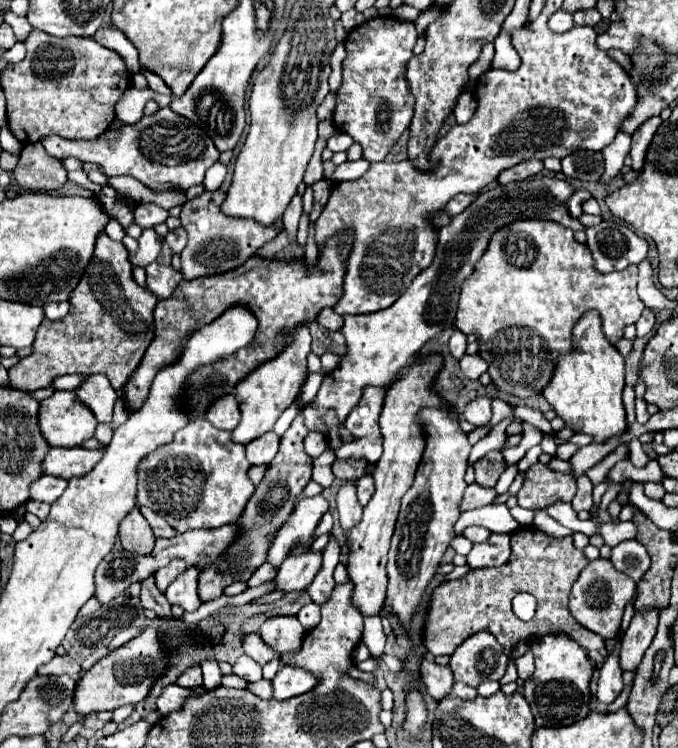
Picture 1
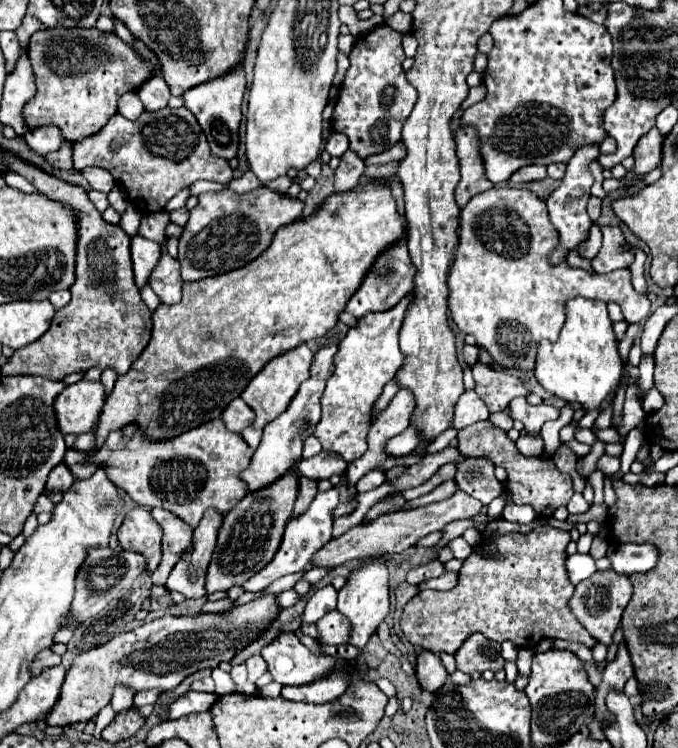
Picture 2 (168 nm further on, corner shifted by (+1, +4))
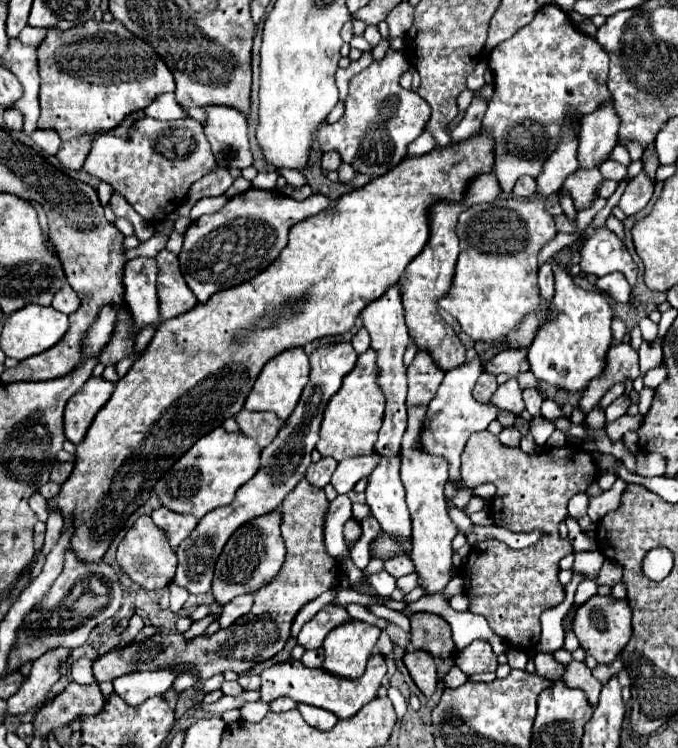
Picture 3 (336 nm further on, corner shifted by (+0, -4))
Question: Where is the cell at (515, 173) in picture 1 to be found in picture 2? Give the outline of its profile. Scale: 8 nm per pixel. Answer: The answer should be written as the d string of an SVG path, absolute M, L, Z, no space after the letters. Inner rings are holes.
M528 165L528 167L522 167L518 169L510 181L512 183L530 183L530 181L540 181L546 177L546 167L542 165Z

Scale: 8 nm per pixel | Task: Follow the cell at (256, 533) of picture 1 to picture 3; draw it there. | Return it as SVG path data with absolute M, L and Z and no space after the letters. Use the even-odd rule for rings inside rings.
M273 511L273 515L261 515L259 519L251 519L251 523L245 523L239 527L231 539L225 543L217 563L215 563L215 577L213 577L213 597L217 603L225 605L237 595L257 591L265 587L281 569L285 561L285 545L281 537L281 513Z

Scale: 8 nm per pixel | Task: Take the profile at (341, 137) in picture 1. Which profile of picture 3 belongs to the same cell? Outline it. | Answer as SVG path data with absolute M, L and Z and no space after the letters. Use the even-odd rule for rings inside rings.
M327 151L327 153L323 153L321 165L323 165L325 171L335 171L335 169L339 169L339 165L341 165L339 153L337 153L337 151Z

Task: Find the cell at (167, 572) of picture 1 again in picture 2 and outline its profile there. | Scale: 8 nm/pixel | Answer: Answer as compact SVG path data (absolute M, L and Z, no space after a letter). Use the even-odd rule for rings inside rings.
M152 509L152 517L164 529L162 561L160 561L158 569L152 573L152 581L154 581L154 585L164 585L172 567L182 557L182 551L190 545L192 527L186 521L182 521L180 517L176 517L174 513L166 511L166 509Z

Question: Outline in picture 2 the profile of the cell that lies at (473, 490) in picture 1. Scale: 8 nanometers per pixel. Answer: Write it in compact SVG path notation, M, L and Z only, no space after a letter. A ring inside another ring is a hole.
M456 491L450 499L440 501L440 503L432 503L426 507L418 507L418 509L410 509L410 511L396 511L392 515L382 515L370 523L362 523L350 531L346 531L344 535L332 539L330 543L326 543L326 547L322 547L322 551L318 551L314 555L314 559L310 559L310 563L314 567L336 567L348 559L368 559L368 557L376 557L376 555L396 555L406 551L408 547L416 545L418 539L426 537L432 531L442 531L444 525L448 525L450 521L456 519L468 519L478 515L482 509L482 503L474 497L470 497L464 491Z

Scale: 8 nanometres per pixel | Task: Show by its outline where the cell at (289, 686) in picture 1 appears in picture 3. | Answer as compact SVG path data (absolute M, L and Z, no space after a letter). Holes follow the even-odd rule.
M299 703L297 705L297 711L303 715L303 719L309 725L313 725L313 727L317 727L321 731L331 729L339 721L339 719L335 719L335 715L331 715L331 711L323 711L321 707L311 707L307 703Z

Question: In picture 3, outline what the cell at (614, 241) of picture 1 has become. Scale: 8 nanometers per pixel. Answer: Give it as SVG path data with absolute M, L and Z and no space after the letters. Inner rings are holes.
M611 273L611 275L605 275L601 279L597 279L595 283L599 289L607 291L617 303L627 303L629 295L631 295L631 287L625 279L623 273Z

